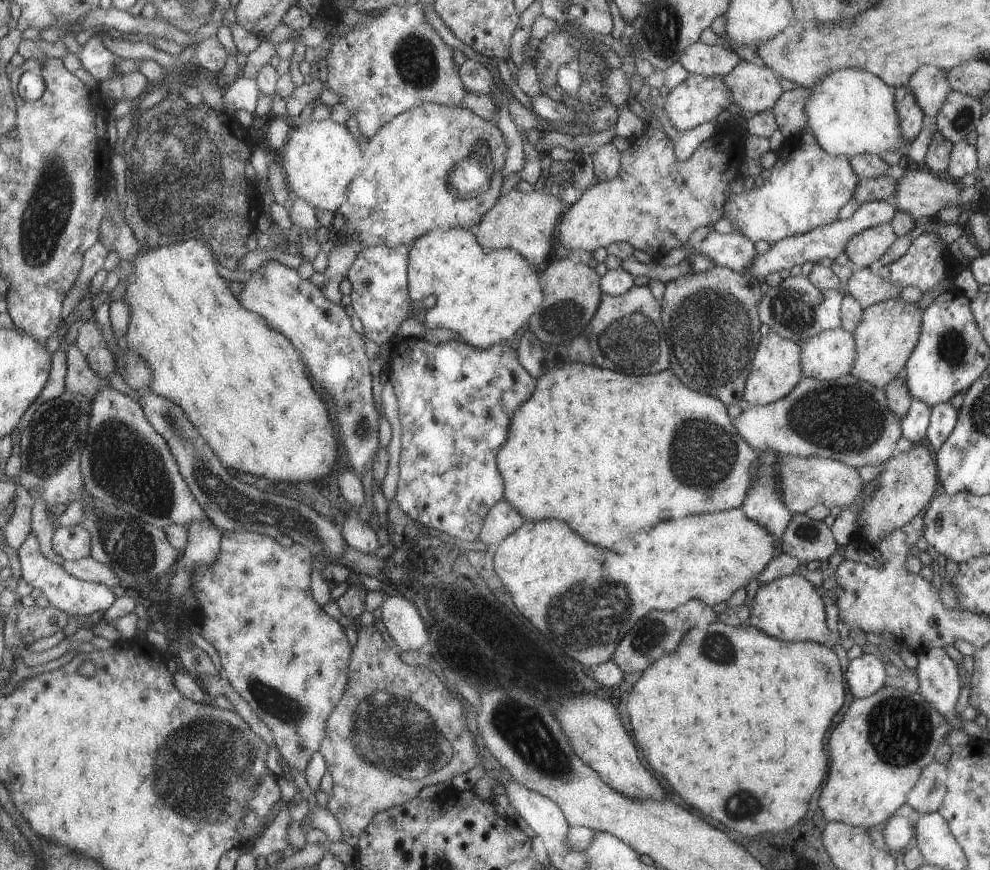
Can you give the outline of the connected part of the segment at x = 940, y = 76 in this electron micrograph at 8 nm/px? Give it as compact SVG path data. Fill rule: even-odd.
M931 65L921 66L905 86L914 94L926 120L933 120L952 91L945 70Z

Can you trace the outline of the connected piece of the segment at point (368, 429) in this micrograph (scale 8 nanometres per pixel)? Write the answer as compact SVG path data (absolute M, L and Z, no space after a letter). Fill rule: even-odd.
M271 259L250 274L238 296L241 304L266 319L271 328L293 341L313 378L333 396L337 406L341 441L350 467L358 474L370 469L376 456L379 416L371 400L371 374L365 341L355 332L351 316L334 303L311 280L301 278L295 268Z

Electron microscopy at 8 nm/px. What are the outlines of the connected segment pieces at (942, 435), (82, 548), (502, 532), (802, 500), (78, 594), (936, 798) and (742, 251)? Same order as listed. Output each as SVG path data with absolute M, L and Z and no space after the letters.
M949 401L930 407L930 419L926 428L925 439L933 448L938 449L950 435L957 420L957 411Z
M79 524L57 528L51 544L64 560L76 561L92 554L92 534Z
M504 498L499 499L483 518L478 537L483 544L499 544L525 522L517 508Z
M783 455L781 458L778 458L776 465L778 466L778 477L780 478L780 497L786 504L786 507L793 513L804 513L808 508L816 504L825 505L828 509L831 509L833 506L846 507L861 494L865 485L865 482L858 475L858 469L833 459Z
M30 532L24 543L17 549L17 553L21 564L22 578L33 588L40 588L51 604L63 609L73 617L90 615L96 618L101 616L113 606L116 598L120 595L120 591L117 589L112 589L104 584L81 580L69 574L63 565L49 560L41 552L41 544L39 544L34 532Z
M933 760L920 772L905 802L919 815L935 812L946 791L945 781L946 765Z
M711 229L696 247L702 252L701 255L711 258L717 265L738 273L747 271L757 256L754 242L735 230L727 235L719 235Z

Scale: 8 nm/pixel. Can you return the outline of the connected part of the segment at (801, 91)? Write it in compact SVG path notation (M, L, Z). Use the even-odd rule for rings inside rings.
M797 87L785 91L772 108L776 125L785 138L798 135L805 130L804 104L810 96L811 91L807 87Z

